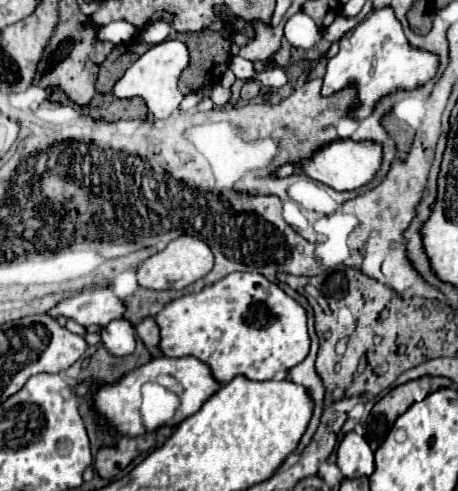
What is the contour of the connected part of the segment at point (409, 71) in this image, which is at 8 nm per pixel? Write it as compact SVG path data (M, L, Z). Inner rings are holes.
M381 7L371 11L367 19L361 21L343 39L343 43L339 41L337 55L327 61L321 95L331 97L349 85L355 87L357 105L349 109L347 117L365 119L375 111L381 97L387 97L399 91L419 89L427 81L431 81L437 75L437 71L439 71L439 55L427 49L413 47L407 41L401 21L395 17L395 11L391 7Z

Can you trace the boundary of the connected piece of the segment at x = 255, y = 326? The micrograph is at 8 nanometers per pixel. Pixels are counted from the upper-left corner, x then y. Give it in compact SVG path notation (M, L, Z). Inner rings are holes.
M231 273L197 293L173 299L155 315L155 321L161 329L161 349L167 357L197 357L211 367L215 379L223 385L237 375L245 375L255 381L275 379L301 363L311 347L307 311L303 305L289 297L277 283L267 281L259 273Z

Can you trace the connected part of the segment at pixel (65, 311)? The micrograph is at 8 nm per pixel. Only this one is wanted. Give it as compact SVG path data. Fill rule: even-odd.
M95 287L89 291L83 291L75 295L73 299L61 301L55 309L49 311L51 317L73 317L79 325L89 327L89 325L107 325L113 319L123 317L127 311L125 303L113 293L113 287Z

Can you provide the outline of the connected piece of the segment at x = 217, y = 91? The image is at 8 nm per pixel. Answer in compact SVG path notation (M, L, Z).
M217 85L217 87L213 87L211 99L213 99L215 107L225 107L231 101L231 89L225 89L225 87Z

